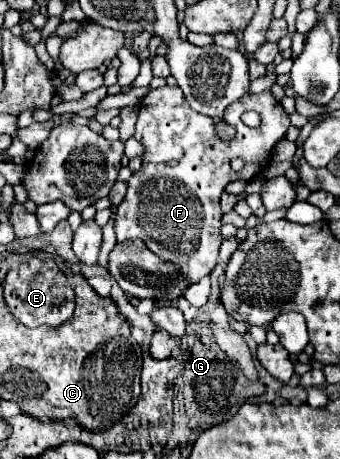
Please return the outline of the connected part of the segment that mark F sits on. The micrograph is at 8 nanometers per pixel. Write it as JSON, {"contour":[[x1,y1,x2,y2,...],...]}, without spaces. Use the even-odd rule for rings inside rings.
{"contour":[[160,87,152,89,138,105,138,123,134,137,146,147,142,169,128,181,124,201,118,205,114,219,114,231,118,241,142,239,150,251,164,261,172,261,194,283,210,275,222,243,220,235,220,195,232,181,252,181,254,175,272,159,276,143,286,135,290,117,280,101,270,91,260,95,244,95,232,103,224,115,236,115,236,137,230,143,222,143,214,137,212,117,194,111,184,99,182,89],[244,111,256,111,262,117,258,129,250,129,242,123],[242,157,246,167,234,171,230,161]]}

